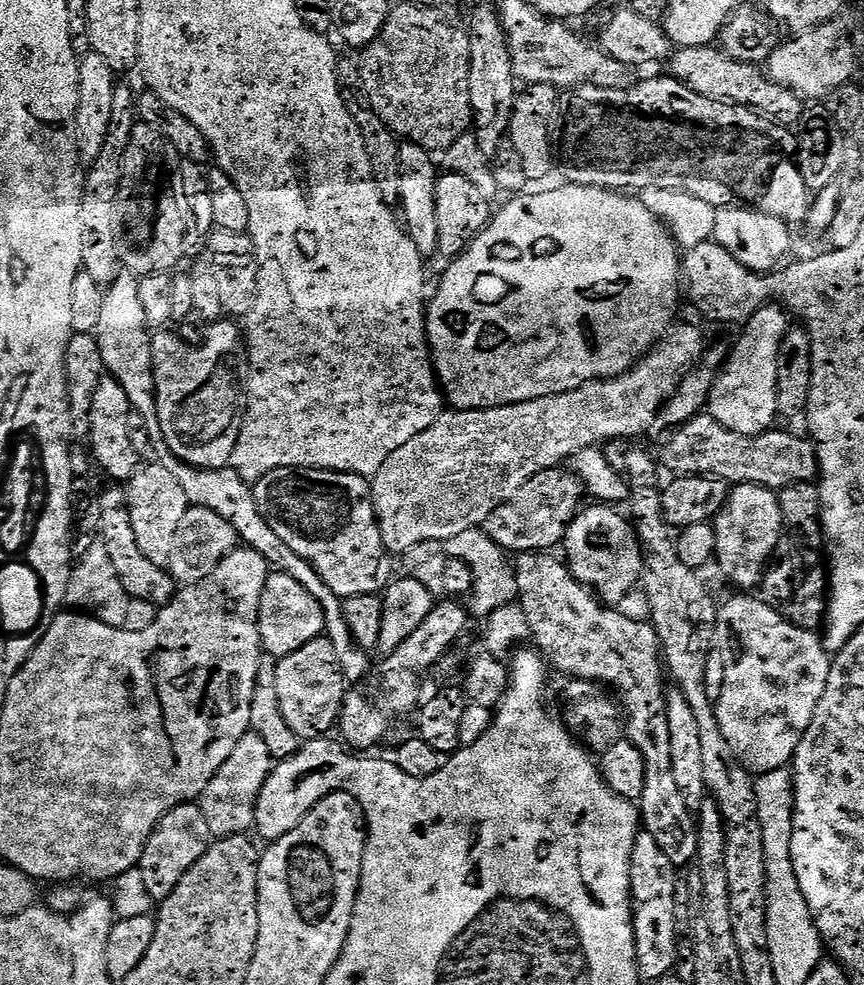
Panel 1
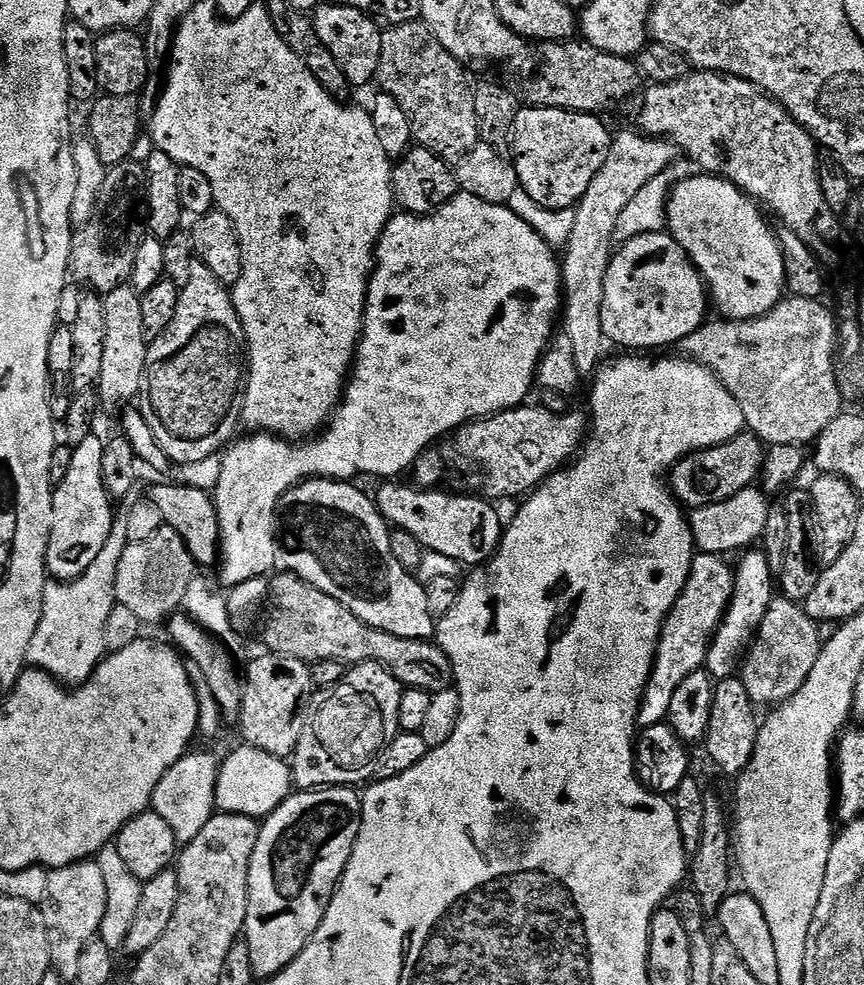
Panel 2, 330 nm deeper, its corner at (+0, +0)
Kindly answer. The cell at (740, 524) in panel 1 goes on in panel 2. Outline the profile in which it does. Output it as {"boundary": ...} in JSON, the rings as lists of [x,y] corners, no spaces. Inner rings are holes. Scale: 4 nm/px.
{"boundary":[[[748,550],[740,558],[740,565],[737,563],[734,568],[736,581],[732,597],[727,610],[724,611],[724,617],[720,619],[716,637],[712,640],[708,651],[706,671],[715,681],[725,680],[741,671],[748,649],[752,647],[756,632],[762,626],[762,618],[766,618],[766,610],[770,610],[770,602],[774,598],[774,573],[770,568],[766,552]]]}

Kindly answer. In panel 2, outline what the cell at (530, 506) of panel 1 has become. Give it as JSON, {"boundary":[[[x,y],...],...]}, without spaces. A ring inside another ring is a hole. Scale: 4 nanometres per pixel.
{"boundary":[[[743,431],[739,436],[721,444],[702,448],[691,456],[683,456],[670,473],[670,491],[685,509],[714,506],[714,502],[726,502],[742,490],[753,487],[764,469],[766,445],[756,433]]]}

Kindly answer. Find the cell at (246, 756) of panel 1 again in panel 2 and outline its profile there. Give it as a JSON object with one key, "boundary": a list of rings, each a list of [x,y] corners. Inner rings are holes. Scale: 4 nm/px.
{"boundary":[[[189,751],[170,770],[162,776],[162,782],[152,795],[151,811],[157,812],[174,830],[174,836],[181,845],[186,845],[202,831],[202,826],[210,822],[218,809],[216,806],[216,787],[221,761],[215,760],[208,752]]]}

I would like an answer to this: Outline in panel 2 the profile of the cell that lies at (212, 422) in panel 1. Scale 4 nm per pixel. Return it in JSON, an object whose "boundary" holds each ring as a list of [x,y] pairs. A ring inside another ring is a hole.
{"boundary":[[[198,262],[192,267],[190,282],[180,289],[178,311],[170,326],[166,326],[166,330],[162,330],[162,334],[149,343],[148,369],[144,372],[142,411],[150,430],[154,430],[158,446],[162,446],[173,465],[202,462],[202,458],[215,456],[237,435],[236,427],[239,429],[242,424],[242,389],[245,384],[244,327],[234,310],[231,291],[218,282],[214,274],[210,274],[206,265]]]}

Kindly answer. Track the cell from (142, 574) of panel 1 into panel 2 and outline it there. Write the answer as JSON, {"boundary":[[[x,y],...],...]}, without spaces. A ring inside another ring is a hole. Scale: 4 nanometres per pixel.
{"boundary":[[[177,610],[166,621],[168,639],[187,659],[191,667],[200,671],[204,679],[206,692],[213,696],[214,702],[220,708],[220,715],[225,721],[239,721],[244,698],[244,678],[242,668],[236,665],[232,657],[233,649],[228,647],[223,640],[217,639],[207,629],[199,624],[194,617],[189,616],[184,610]]]}

